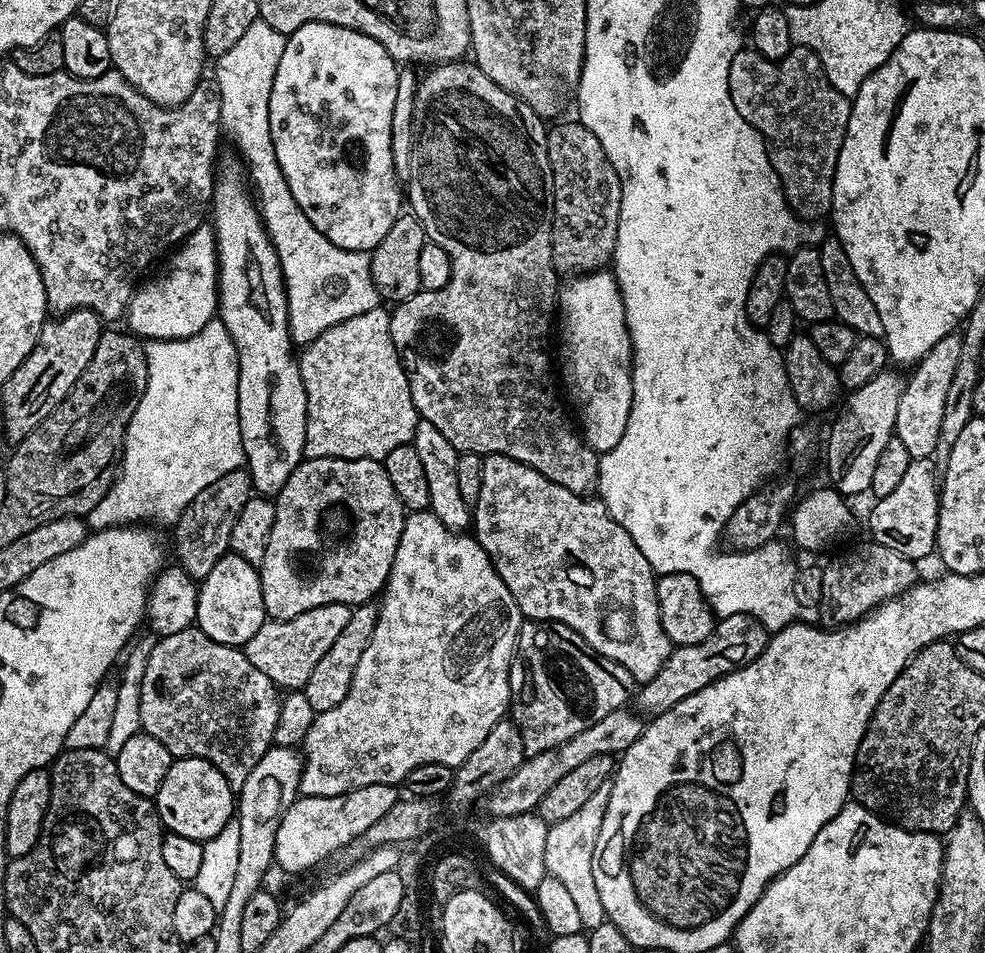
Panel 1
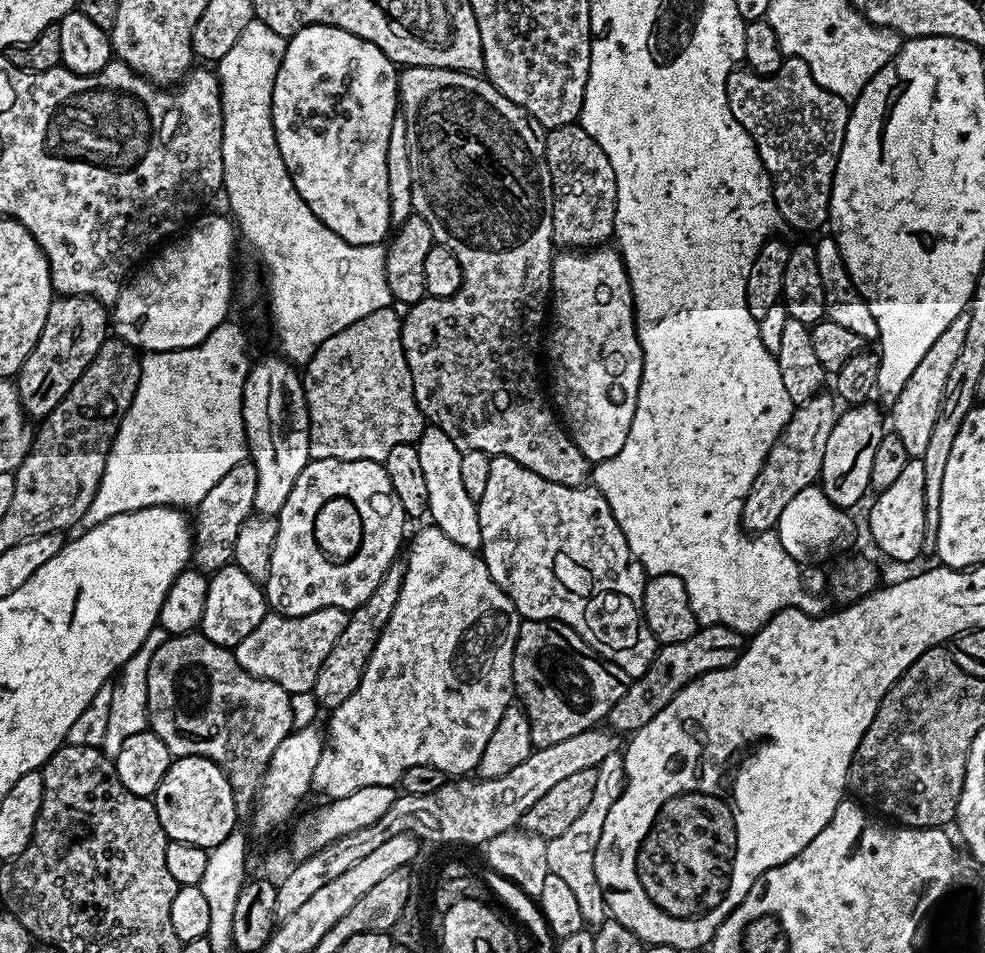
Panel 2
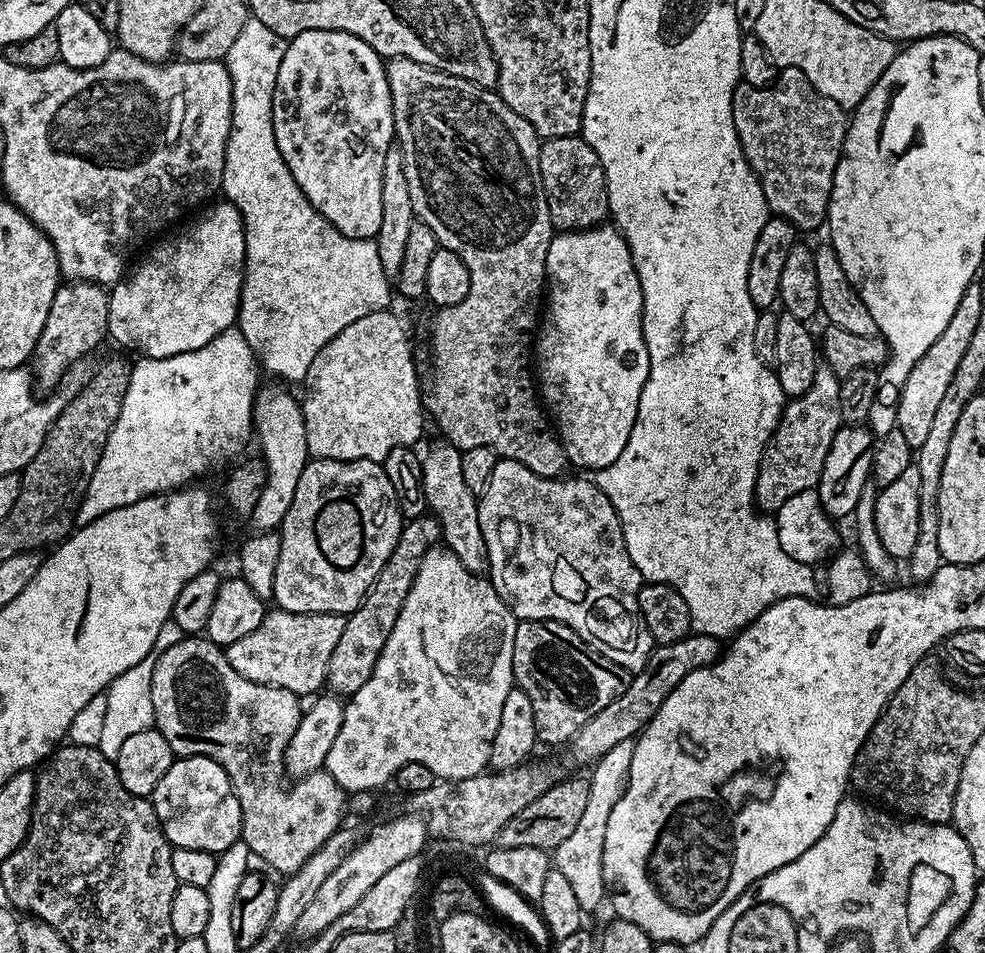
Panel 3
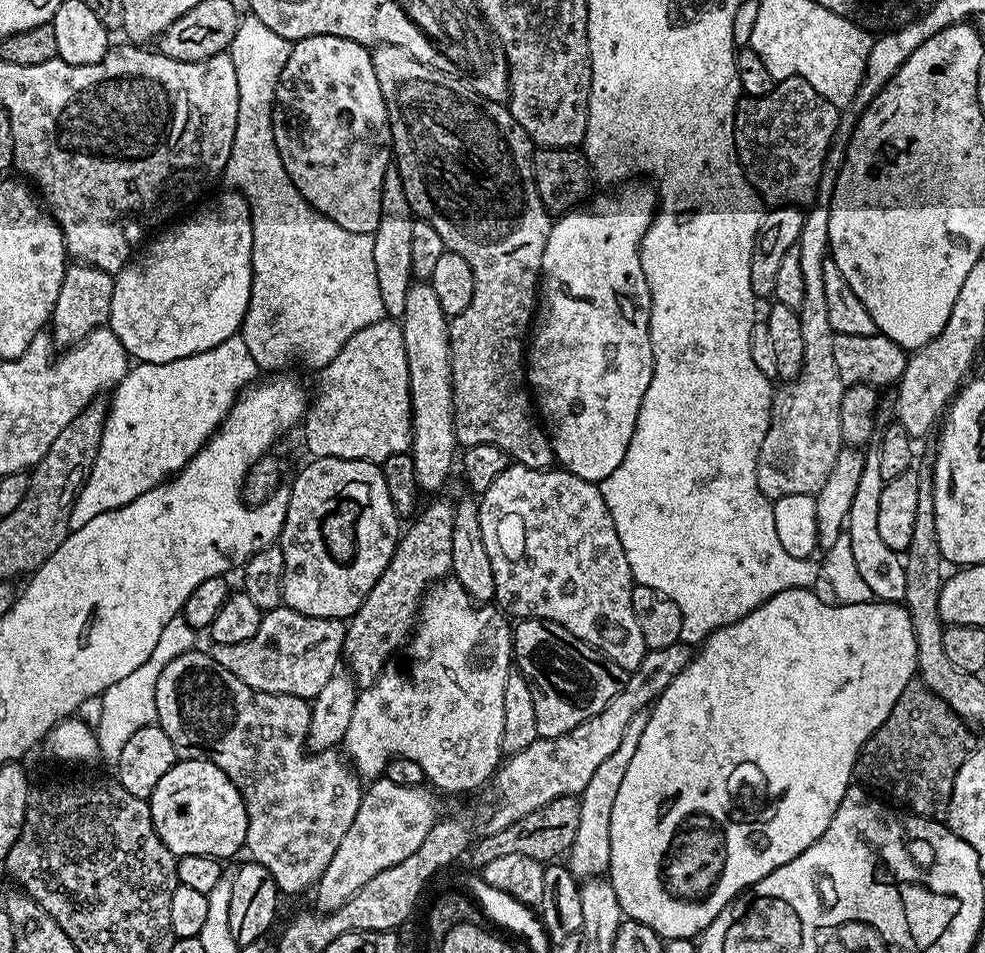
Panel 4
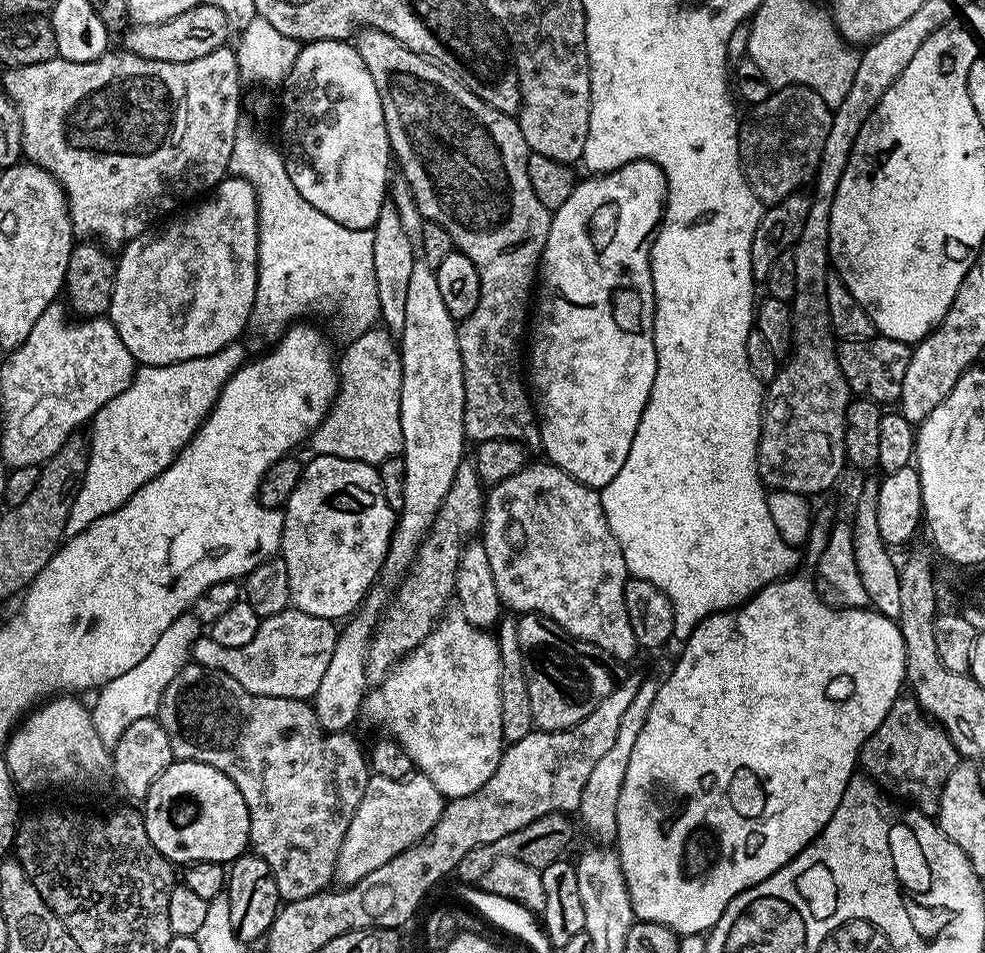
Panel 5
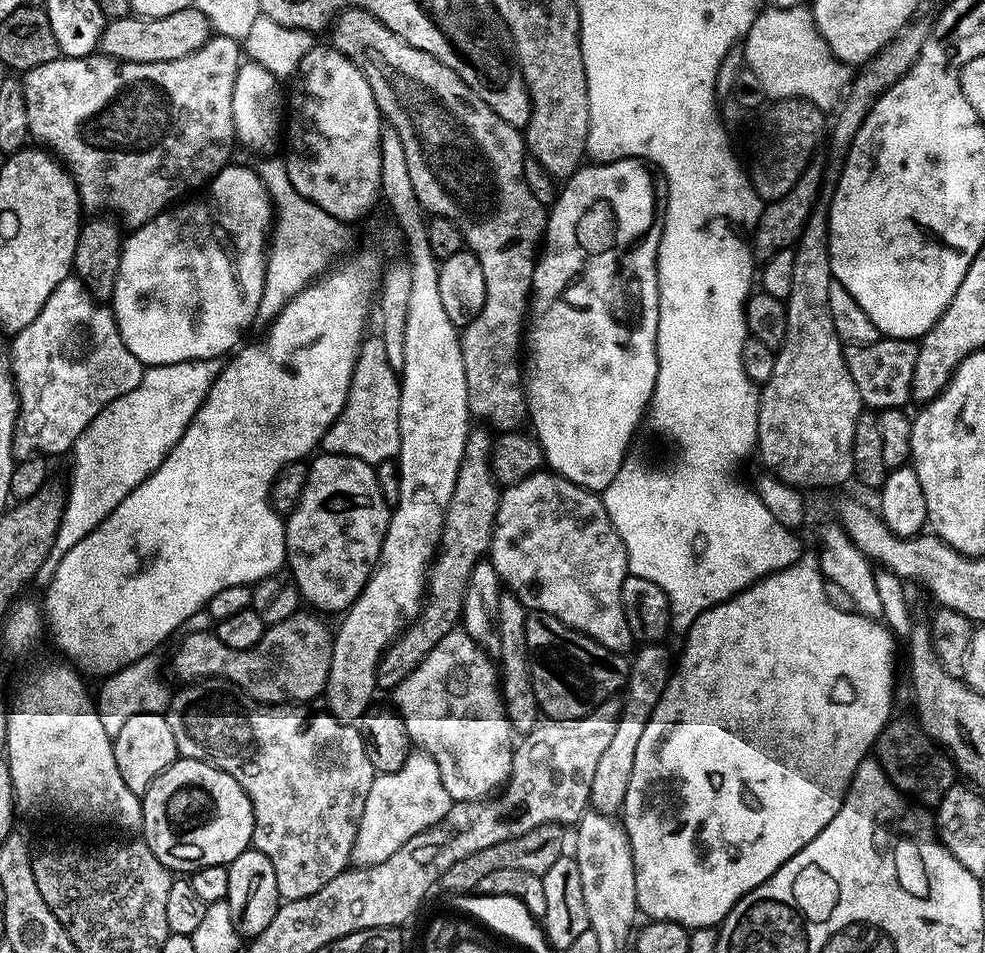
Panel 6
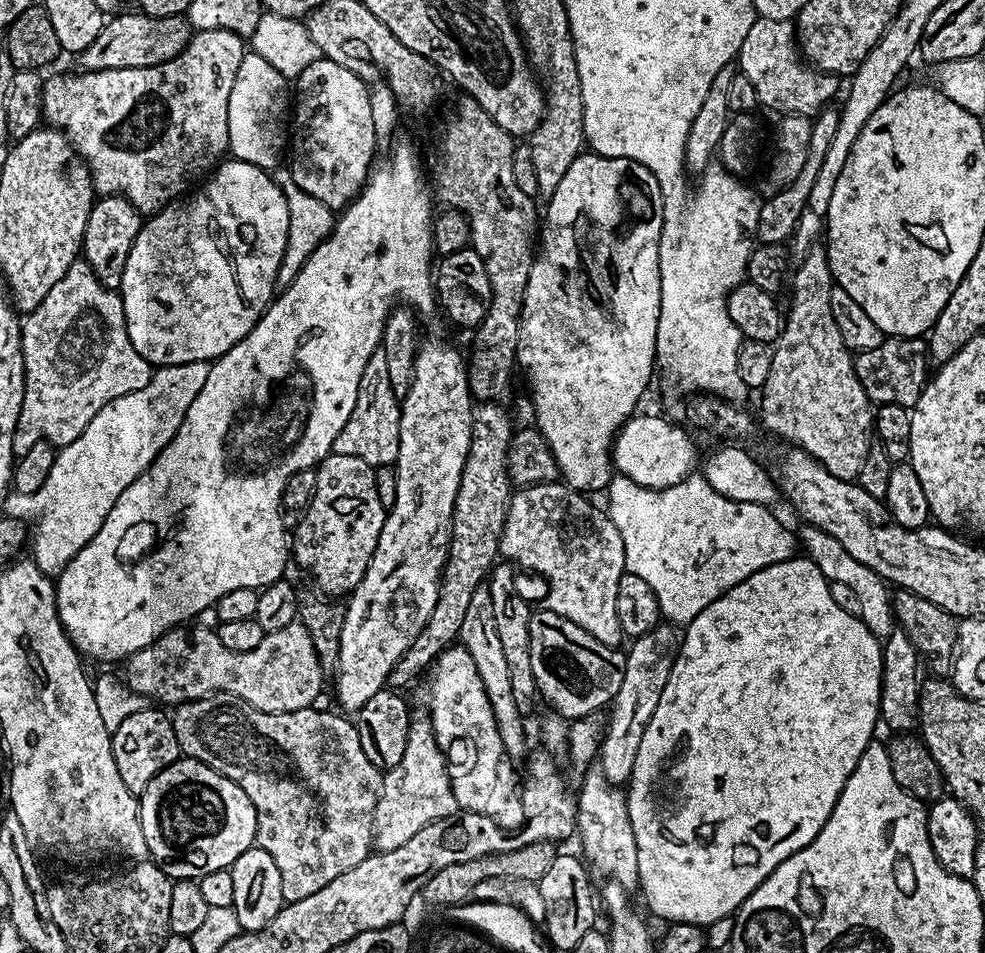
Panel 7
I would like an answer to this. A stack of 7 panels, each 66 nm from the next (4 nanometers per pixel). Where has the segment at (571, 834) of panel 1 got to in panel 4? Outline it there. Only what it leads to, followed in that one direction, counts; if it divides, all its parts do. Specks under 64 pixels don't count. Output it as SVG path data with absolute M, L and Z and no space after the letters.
M642 711L630 718L630 726L626 726L626 734L622 734L622 742L618 742L614 754L594 770L590 782L586 782L586 790L578 797L581 804L581 817L578 832L574 835L573 844L566 853L568 869L578 878L600 878L608 871L610 862L610 814L614 810L614 798L618 798L618 790L622 787L622 778L626 778L626 766L630 766L630 758L634 758L634 750L638 750L638 738L642 738L642 730L646 730L648 712Z

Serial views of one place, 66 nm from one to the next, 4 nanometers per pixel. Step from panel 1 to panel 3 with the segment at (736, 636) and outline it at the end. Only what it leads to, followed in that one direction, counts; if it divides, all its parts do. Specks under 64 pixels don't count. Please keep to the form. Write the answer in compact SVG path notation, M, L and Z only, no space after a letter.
M689 634L683 636L678 642L670 642L653 647L650 658L641 672L633 675L630 686L610 702L610 706L602 706L586 726L576 731L570 741L572 756L576 760L588 760L595 762L606 754L606 750L614 750L618 742L626 742L639 737L644 727L651 722L654 714L666 702L669 694L694 670L698 670L707 664L713 664L722 655L721 641L715 636L698 636Z

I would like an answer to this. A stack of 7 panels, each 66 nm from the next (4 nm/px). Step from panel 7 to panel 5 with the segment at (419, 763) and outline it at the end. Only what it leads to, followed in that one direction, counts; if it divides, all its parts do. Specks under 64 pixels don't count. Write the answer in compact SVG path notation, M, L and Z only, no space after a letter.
M413 774L404 780L369 775L362 802L346 830L346 838L338 850L334 880L347 886L366 878L370 870L386 866L390 858L405 852L410 845L421 840L440 820L446 803L445 796L423 774Z

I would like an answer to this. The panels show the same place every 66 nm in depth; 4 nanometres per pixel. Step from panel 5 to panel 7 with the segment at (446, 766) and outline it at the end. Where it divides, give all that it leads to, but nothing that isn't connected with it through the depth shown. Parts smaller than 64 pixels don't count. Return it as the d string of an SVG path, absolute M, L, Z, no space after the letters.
M450 647L438 657L427 676L426 712L432 722L434 738L448 763L457 809L482 814L505 830L520 827L524 811L518 795L518 772L516 776L513 761L504 752L502 734L498 734L494 712L490 710L474 660L464 647Z

